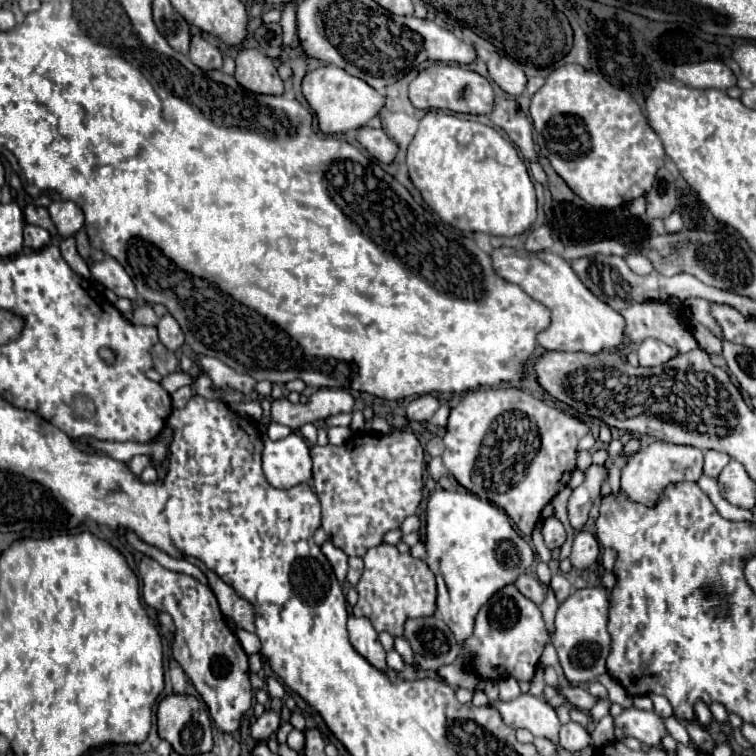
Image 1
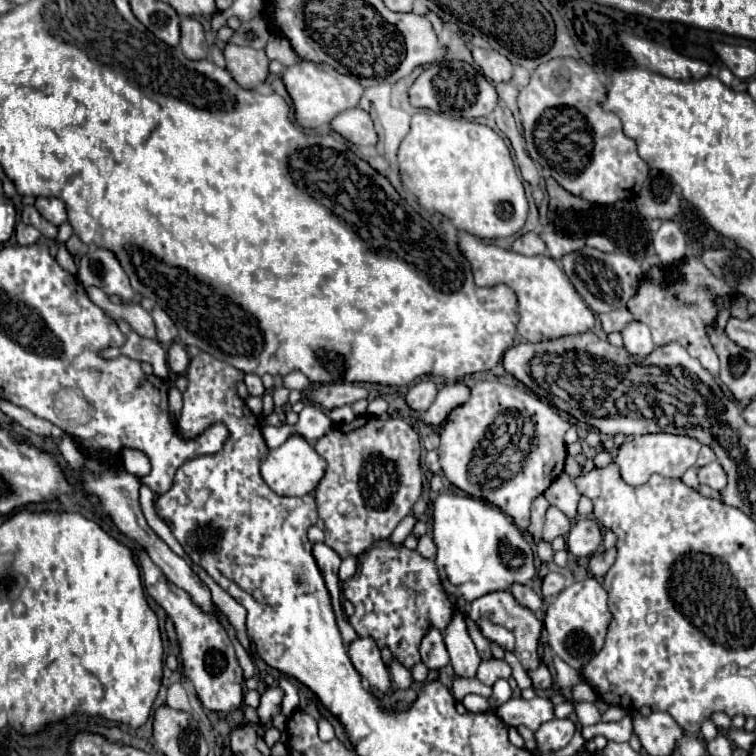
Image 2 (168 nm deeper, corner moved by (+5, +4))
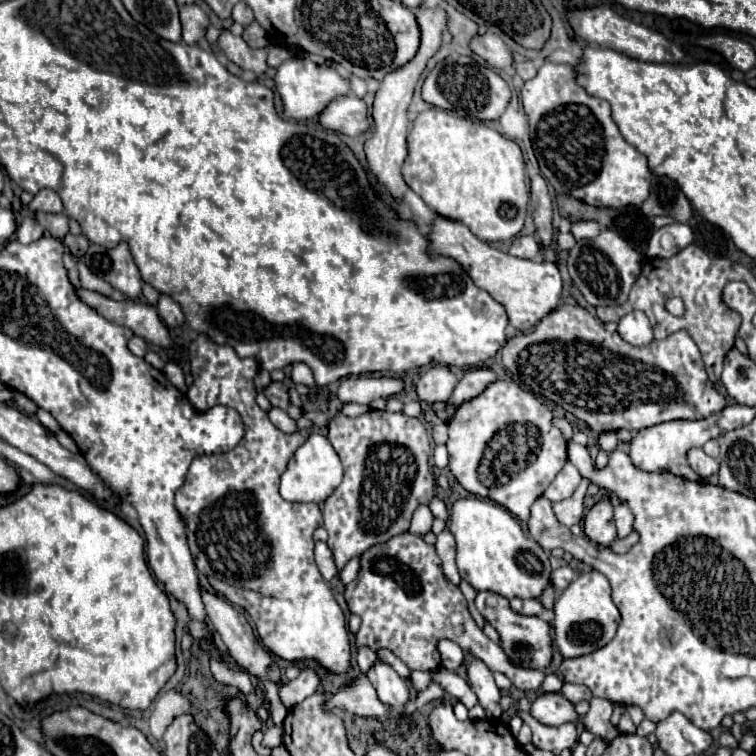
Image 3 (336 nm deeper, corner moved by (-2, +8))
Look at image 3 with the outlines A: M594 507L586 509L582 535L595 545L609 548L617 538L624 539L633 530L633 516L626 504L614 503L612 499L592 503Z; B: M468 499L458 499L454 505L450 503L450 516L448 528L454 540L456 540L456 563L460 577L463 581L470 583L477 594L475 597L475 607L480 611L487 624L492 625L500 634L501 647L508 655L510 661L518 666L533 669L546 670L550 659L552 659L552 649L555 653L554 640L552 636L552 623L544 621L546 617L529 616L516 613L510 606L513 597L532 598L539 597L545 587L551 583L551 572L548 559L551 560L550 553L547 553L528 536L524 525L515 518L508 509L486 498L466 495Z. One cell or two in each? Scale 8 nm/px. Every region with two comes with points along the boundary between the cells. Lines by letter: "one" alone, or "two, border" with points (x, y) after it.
A: two, border (614, 503), (612, 506), (612, 518), (617, 537)
B: two, border (477, 592), (492, 590), (508, 599)

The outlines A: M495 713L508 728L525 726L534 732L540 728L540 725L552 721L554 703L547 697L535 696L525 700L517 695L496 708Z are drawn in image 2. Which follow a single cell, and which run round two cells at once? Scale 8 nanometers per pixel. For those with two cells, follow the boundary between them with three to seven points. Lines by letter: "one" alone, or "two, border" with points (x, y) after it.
A: one

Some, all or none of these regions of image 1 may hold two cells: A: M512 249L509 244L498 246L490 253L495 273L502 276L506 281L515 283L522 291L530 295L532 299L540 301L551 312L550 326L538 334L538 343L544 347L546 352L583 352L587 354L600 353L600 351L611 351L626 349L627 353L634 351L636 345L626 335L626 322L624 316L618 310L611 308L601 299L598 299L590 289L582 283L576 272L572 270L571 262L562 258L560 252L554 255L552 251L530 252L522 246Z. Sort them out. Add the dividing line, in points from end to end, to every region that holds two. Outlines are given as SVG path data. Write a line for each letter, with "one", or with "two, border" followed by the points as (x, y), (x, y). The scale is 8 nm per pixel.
A: one

